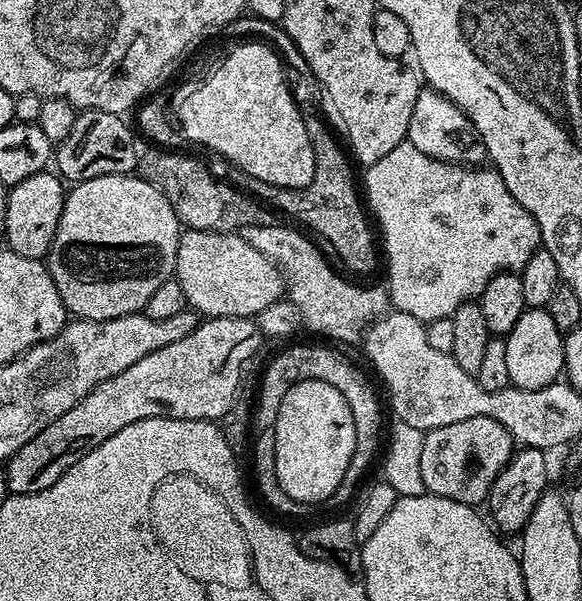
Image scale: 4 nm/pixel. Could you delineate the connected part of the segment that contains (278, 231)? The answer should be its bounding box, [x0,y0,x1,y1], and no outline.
[239,223,390,341]

